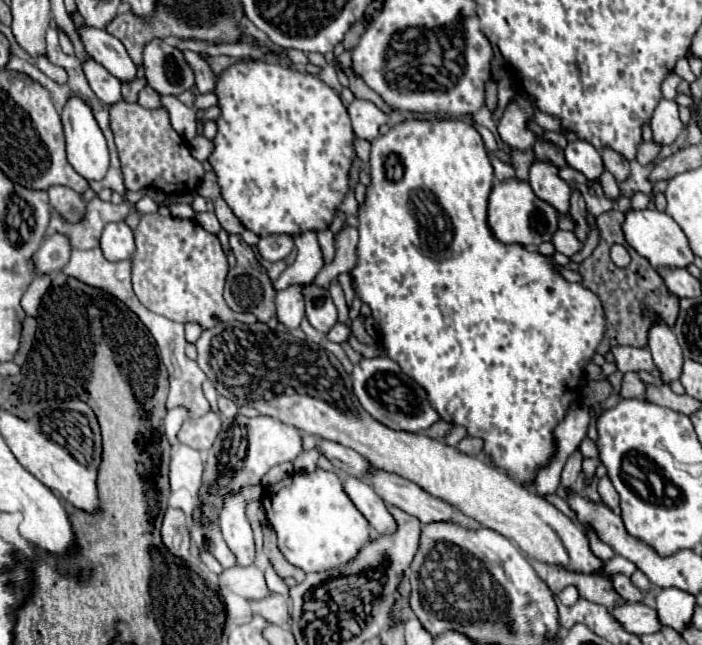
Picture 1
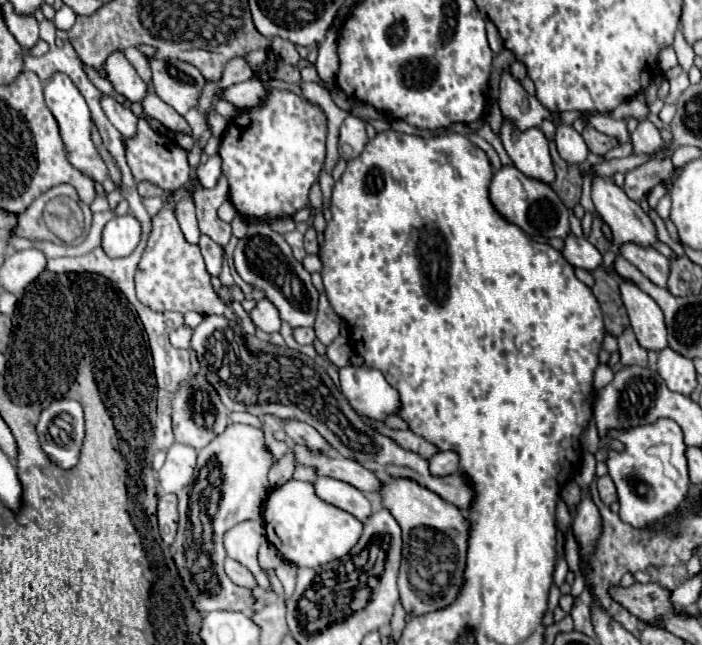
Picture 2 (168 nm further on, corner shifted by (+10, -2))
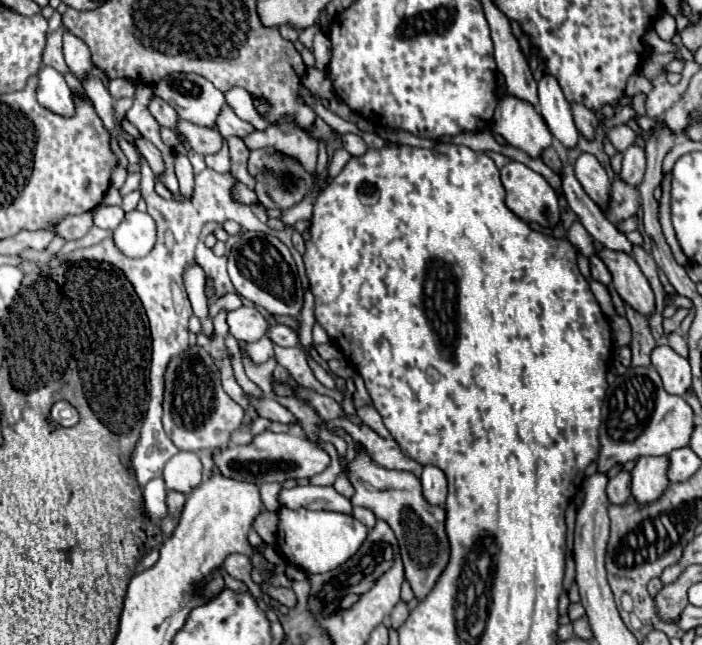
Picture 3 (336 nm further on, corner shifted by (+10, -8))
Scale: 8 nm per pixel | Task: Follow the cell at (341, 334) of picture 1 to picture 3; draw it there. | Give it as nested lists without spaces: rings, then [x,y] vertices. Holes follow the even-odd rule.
[[[272,324],[272,326],[268,326],[266,336],[274,344],[278,344],[278,346],[298,346],[298,336],[294,334],[292,328],[288,328],[284,324]]]

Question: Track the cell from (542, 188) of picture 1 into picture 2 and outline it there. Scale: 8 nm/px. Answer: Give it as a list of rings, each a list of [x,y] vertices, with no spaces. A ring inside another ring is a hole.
[[[510,122],[502,124],[502,144],[512,158],[514,166],[528,178],[540,180],[548,186],[556,180],[554,166],[548,154],[548,140],[542,130],[528,128],[524,132],[516,130]]]

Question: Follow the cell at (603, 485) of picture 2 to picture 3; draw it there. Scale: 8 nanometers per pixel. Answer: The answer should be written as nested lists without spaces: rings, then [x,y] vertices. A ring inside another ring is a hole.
[[[622,470],[608,482],[608,500],[612,504],[624,504],[630,498],[630,472]]]

